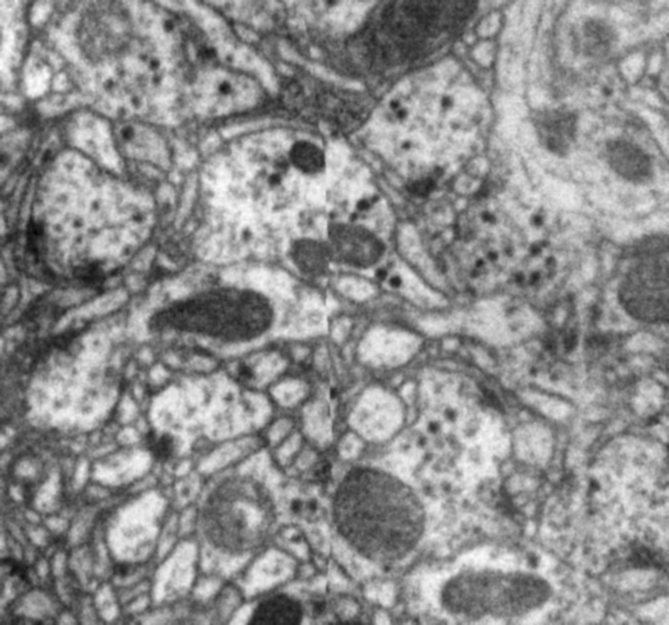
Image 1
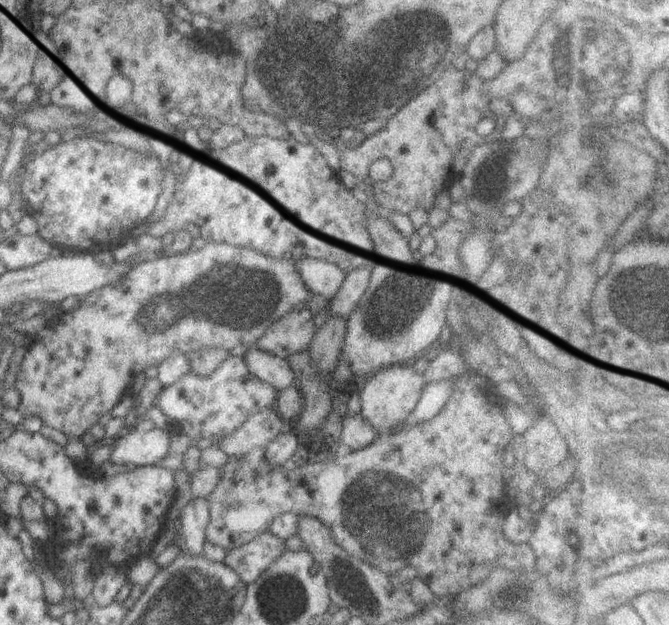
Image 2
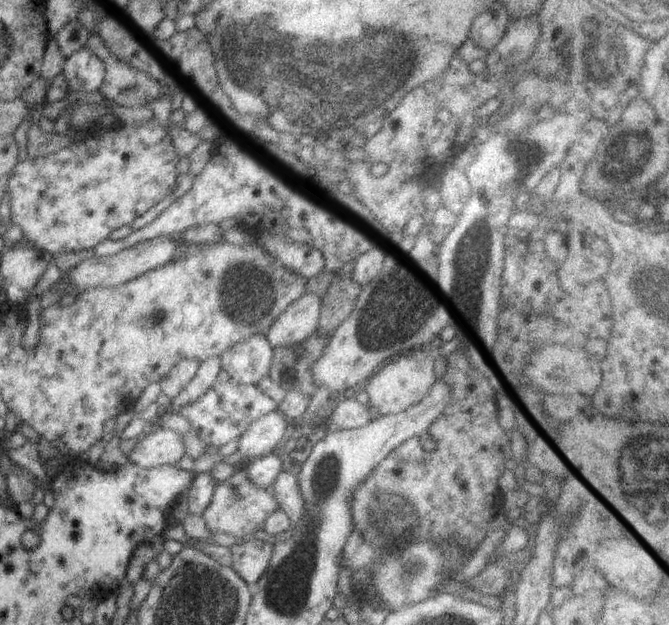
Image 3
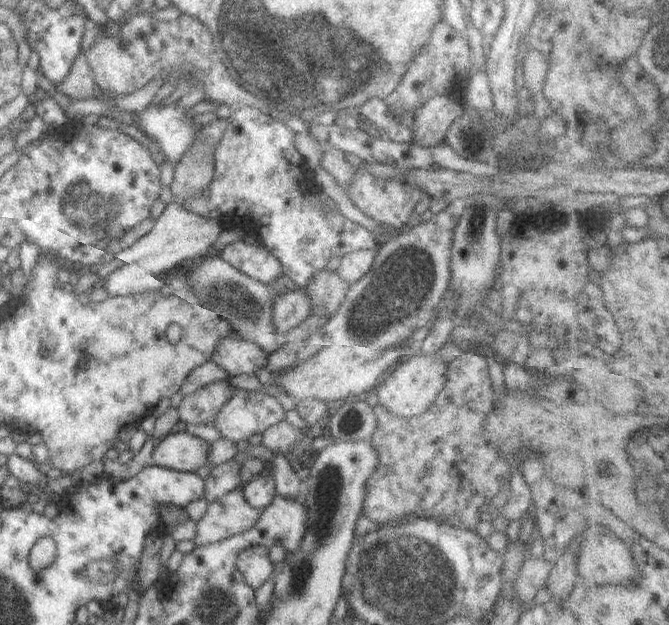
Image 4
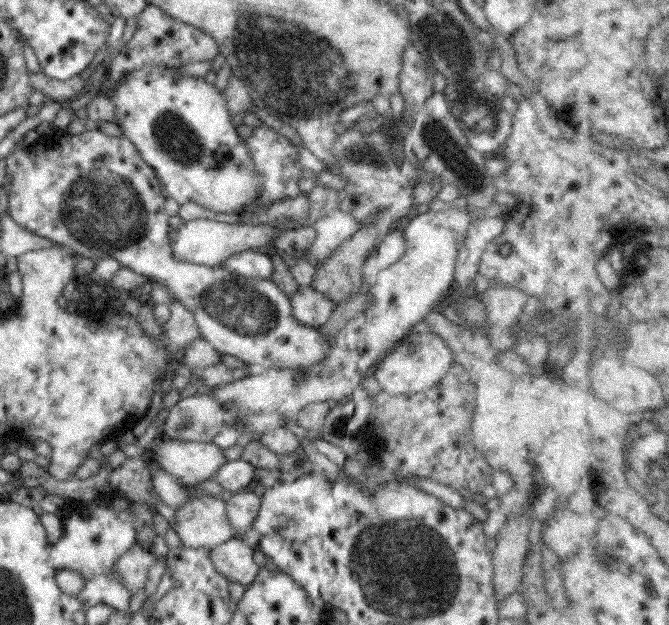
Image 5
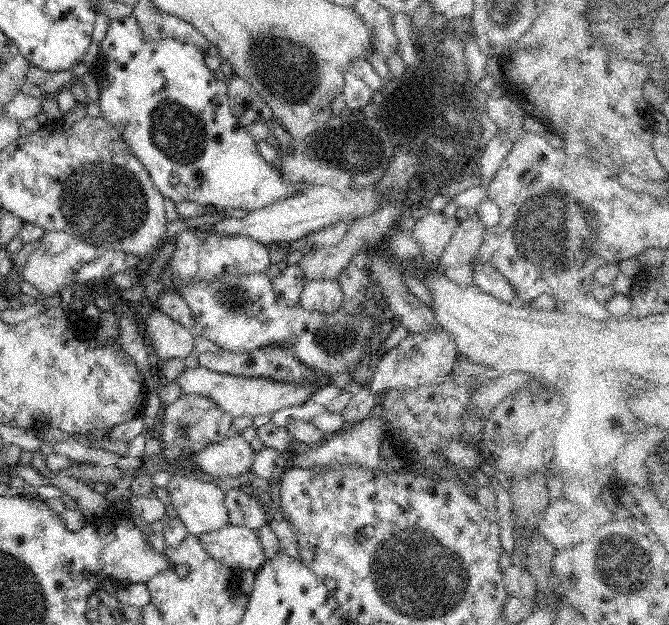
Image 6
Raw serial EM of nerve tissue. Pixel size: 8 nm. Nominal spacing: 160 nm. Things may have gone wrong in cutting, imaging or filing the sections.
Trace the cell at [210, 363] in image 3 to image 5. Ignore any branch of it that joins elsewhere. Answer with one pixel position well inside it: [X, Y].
[199, 419]

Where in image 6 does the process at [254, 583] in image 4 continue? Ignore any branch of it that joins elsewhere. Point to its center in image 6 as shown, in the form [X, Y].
[237, 548]

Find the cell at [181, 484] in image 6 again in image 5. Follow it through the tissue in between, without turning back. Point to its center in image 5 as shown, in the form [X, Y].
[200, 522]

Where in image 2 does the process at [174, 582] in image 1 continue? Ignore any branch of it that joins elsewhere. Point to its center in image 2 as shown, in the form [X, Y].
[194, 517]

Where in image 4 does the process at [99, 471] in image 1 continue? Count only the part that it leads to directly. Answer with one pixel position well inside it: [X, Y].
[178, 450]

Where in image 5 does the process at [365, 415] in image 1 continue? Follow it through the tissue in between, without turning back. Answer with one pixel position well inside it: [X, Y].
[421, 359]

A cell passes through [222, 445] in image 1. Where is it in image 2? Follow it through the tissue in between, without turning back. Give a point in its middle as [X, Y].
[261, 428]

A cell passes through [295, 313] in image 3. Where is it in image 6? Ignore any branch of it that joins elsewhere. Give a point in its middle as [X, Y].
[324, 296]

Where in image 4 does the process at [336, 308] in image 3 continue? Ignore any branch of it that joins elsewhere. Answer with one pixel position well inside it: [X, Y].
[326, 292]

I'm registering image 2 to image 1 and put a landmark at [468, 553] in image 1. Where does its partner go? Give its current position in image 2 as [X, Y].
[475, 552]

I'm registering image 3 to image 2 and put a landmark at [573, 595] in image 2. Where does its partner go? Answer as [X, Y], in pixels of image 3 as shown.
[577, 594]

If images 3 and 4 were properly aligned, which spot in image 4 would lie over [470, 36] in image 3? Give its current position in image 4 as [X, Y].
[468, 26]

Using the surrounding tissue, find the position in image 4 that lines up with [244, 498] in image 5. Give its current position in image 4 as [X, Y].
[256, 492]

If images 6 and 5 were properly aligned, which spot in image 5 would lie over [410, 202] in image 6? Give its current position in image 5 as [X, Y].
[421, 192]

